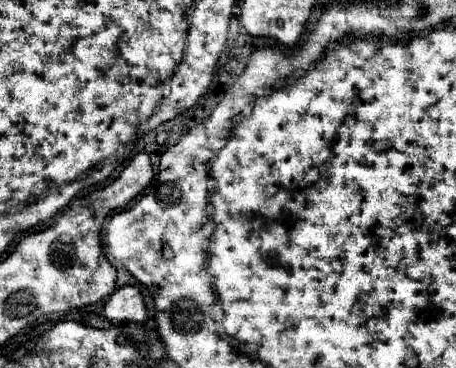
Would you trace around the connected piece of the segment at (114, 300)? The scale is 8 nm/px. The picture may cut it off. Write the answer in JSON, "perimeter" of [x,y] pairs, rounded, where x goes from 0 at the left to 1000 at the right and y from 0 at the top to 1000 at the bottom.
{"perimeter":[[[261,780],[230,823],[226,851],[248,878],[270,878],[270,872],[314,878],[322,867],[314,802],[300,780]]]}

